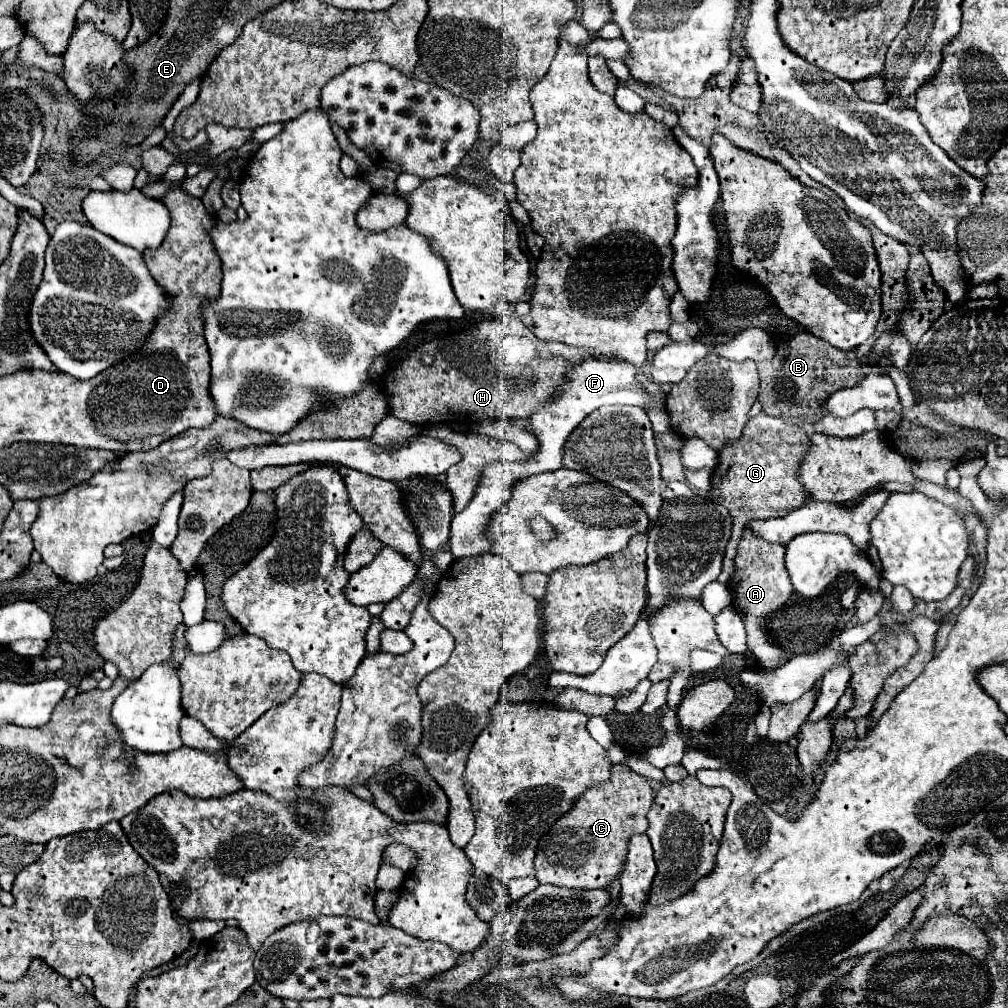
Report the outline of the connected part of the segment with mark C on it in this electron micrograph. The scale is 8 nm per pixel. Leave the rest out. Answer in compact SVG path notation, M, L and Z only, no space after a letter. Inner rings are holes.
M626 764L612 766L612 778L596 788L586 790L574 804L574 810L564 814L548 834L542 836L536 848L536 878L540 884L562 886L562 888L608 888L612 880L622 872L628 854L628 842L634 834L644 834L648 830L648 810L654 804L654 792L650 782L630 770Z

